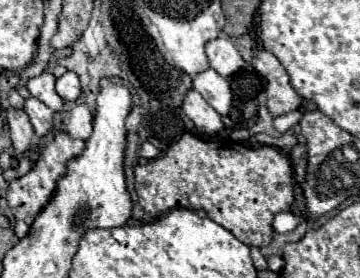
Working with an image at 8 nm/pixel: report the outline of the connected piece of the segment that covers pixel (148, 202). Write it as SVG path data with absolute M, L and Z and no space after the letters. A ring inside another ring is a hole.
M184 133L176 143L172 143L164 157L156 157L146 165L136 165L136 193L142 209L158 219L170 209L184 207L192 211L206 211L206 215L228 229L236 239L248 247L266 247L272 243L274 229L272 219L280 211L288 211L294 201L294 177L290 159L276 147L244 147L234 141L204 141L192 133Z

